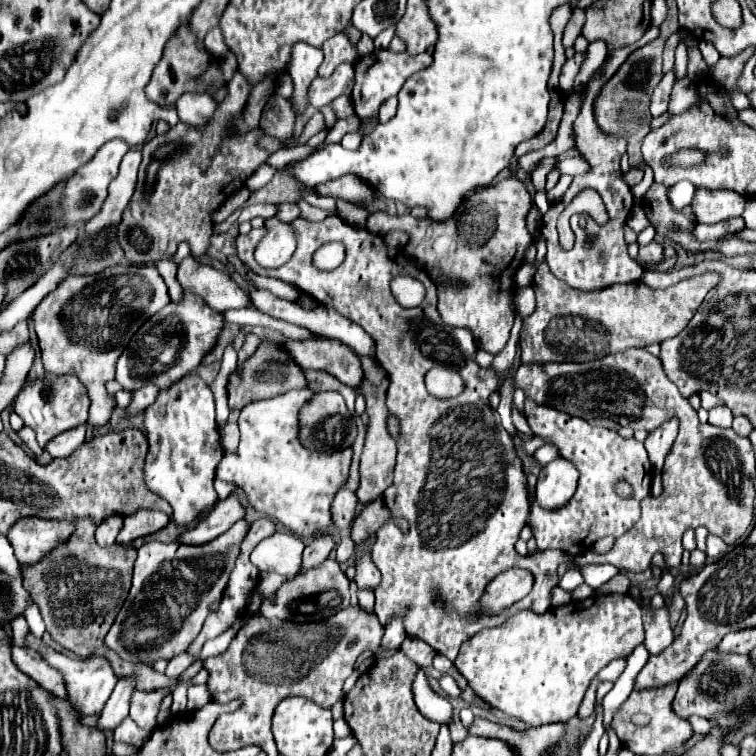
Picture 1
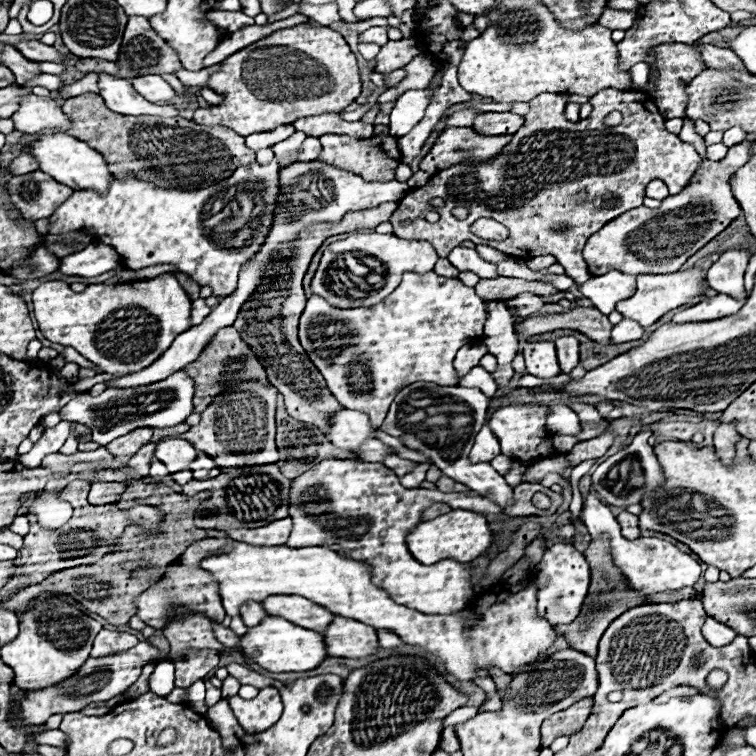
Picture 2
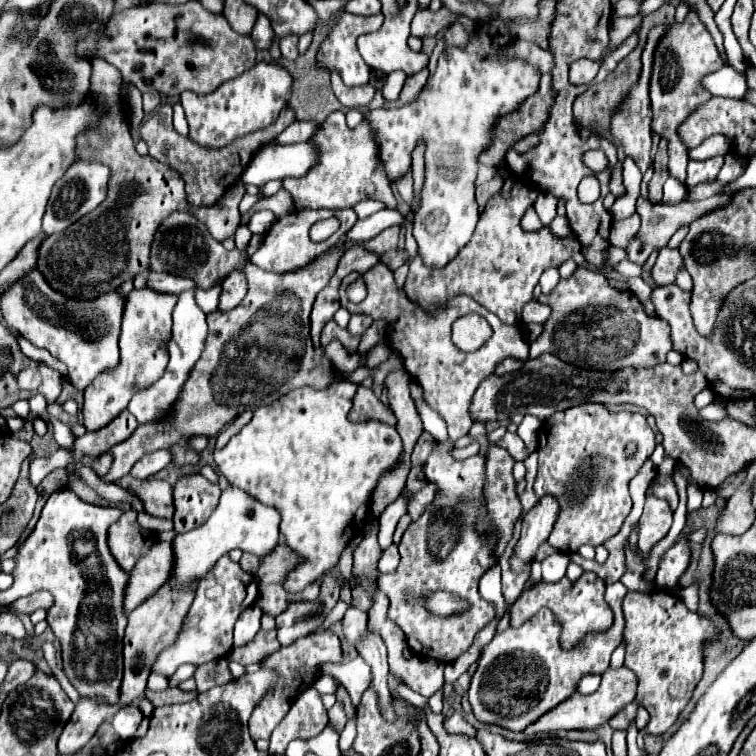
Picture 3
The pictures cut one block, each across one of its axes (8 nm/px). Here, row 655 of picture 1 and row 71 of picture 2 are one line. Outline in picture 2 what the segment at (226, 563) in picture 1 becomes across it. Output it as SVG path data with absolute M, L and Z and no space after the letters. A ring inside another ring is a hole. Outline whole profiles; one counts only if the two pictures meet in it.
M130 18L124 30L124 38L122 38L122 46L120 46L116 64L120 68L116 78L136 78L136 76L146 76L146 74L174 74L180 68L180 58L178 58L178 52L170 48L168 42L162 40L150 28L148 18Z

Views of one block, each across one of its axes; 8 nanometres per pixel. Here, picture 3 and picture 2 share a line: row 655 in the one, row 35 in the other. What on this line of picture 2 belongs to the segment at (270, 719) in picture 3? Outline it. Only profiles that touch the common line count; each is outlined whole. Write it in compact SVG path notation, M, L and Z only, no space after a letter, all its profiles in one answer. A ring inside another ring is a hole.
M310 22L284 28L274 32L268 38L262 38L244 50L228 56L222 62L220 72L210 76L208 88L222 94L222 102L210 106L208 110L198 108L194 112L194 122L202 126L228 126L240 136L250 136L254 132L268 132L284 124L296 122L296 118L324 114L324 112L342 112L360 96L360 70L356 56L350 52L346 40L328 26L314 26Z

